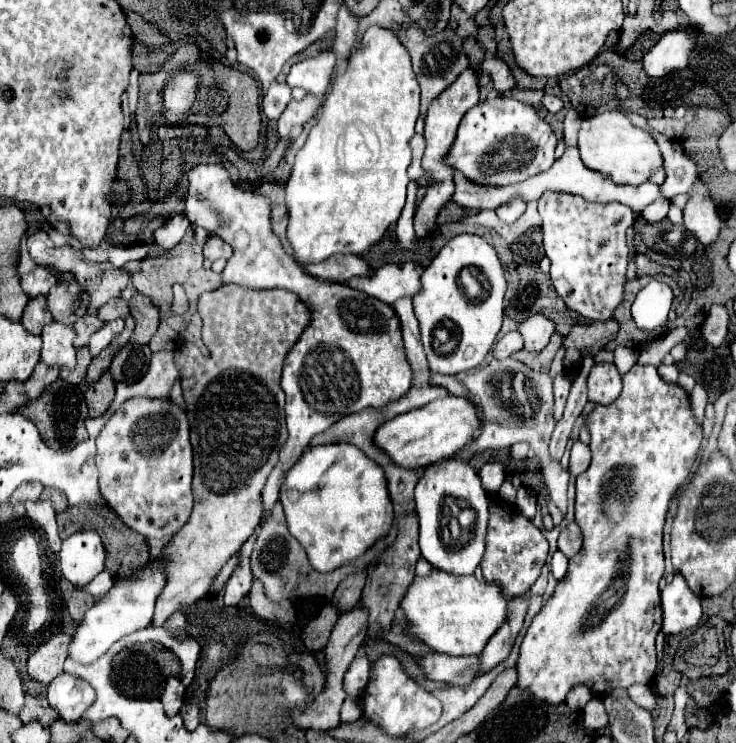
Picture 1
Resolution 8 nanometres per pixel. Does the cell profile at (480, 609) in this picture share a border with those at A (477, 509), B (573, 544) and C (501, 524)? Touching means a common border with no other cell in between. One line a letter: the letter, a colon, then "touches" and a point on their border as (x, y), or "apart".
A: touches (452, 572)
B: apart
C: touches (499, 586)

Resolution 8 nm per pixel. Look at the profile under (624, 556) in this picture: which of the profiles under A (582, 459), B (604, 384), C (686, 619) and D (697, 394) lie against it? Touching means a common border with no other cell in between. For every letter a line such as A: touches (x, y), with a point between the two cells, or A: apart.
A: touches (588, 464)
B: touches (617, 397)
C: touches (661, 609)
D: touches (692, 411)

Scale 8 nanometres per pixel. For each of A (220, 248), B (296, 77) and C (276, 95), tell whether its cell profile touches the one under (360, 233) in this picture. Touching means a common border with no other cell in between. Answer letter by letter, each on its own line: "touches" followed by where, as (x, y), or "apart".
A: apart
B: touches (327, 89)
C: apart

